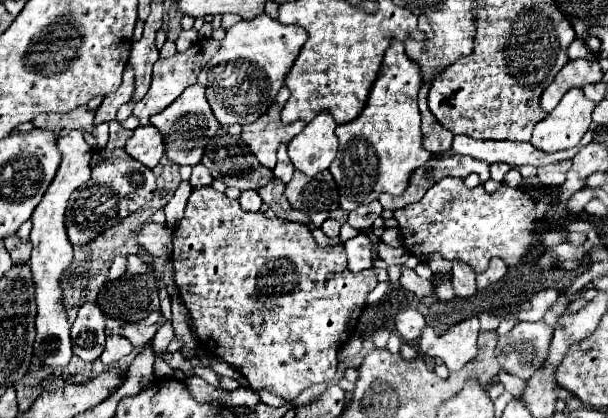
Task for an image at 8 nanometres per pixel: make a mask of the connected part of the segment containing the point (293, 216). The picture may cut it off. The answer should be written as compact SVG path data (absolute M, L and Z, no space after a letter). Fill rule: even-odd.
M273 179L269 181L267 185L259 187L257 193L261 195L263 203L267 203L277 217L283 217L287 221L295 221L295 223L303 223L303 225L309 225L309 229L315 229L315 225L309 221L309 217L303 213L303 211L295 211L291 209L287 197L283 195L285 193L285 183L281 179Z

